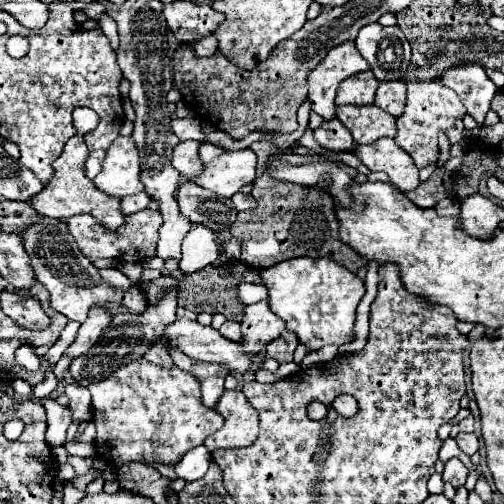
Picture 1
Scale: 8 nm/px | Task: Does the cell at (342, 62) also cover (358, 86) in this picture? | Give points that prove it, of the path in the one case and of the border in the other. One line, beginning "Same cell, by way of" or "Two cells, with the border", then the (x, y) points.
Two cells, with the border (337, 107), (335, 105), (335, 97), (339, 85), (341, 85), (341, 83), (345, 81), (346, 78), (353, 77), (354, 74), (359, 74), (370, 69)

